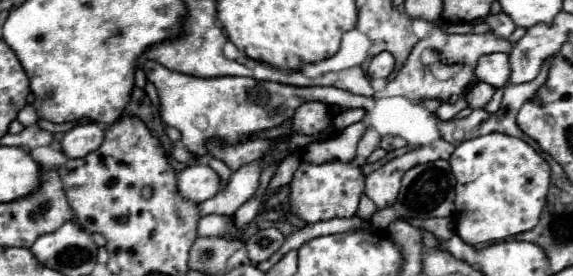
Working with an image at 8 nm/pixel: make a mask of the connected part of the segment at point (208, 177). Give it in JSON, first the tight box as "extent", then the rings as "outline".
{"extent":[178,164,220,204],"outline":[[[192,164],[178,174],[178,192],[184,200],[202,204],[204,200],[218,194],[220,178],[210,166]]]}

